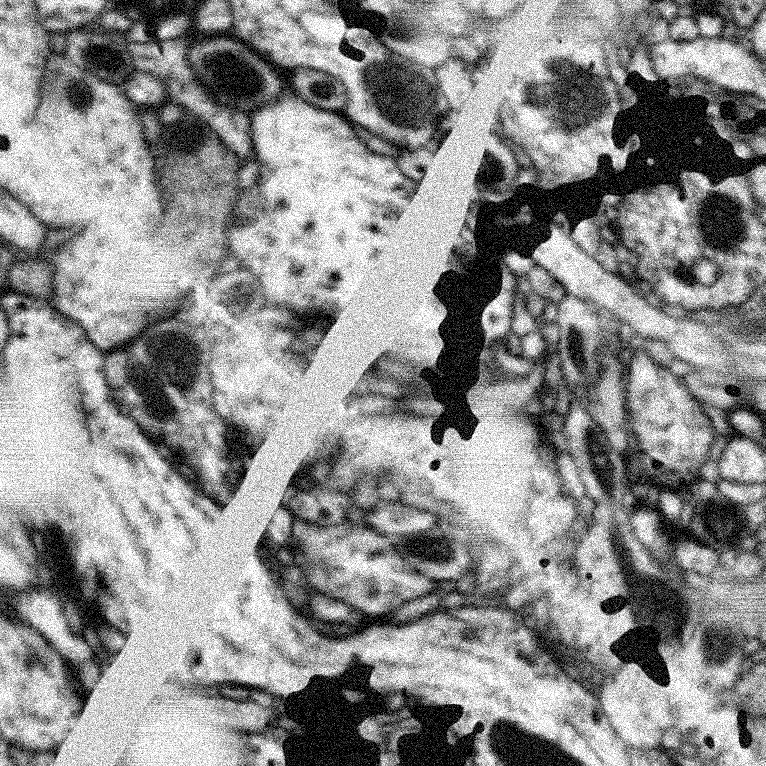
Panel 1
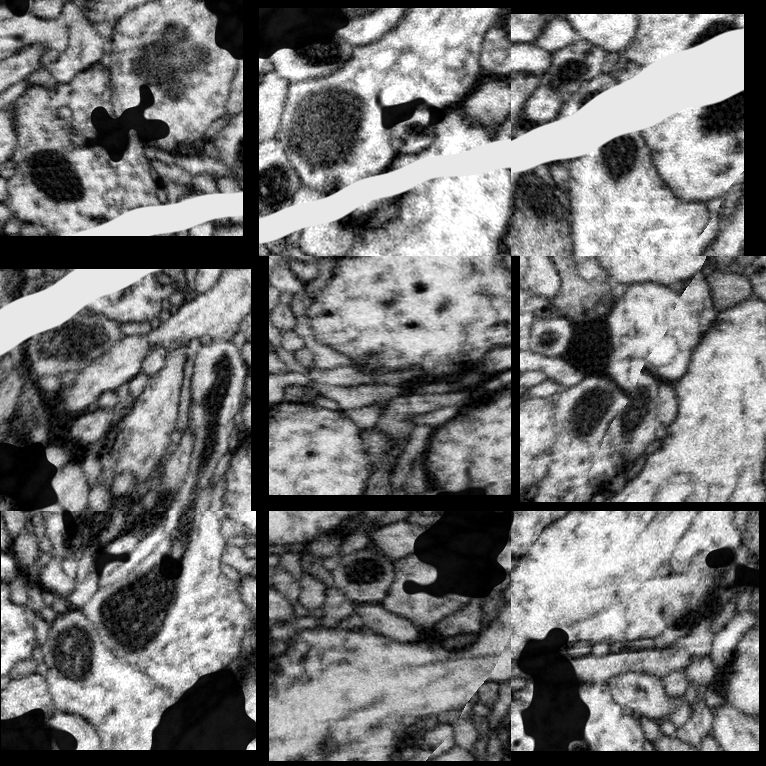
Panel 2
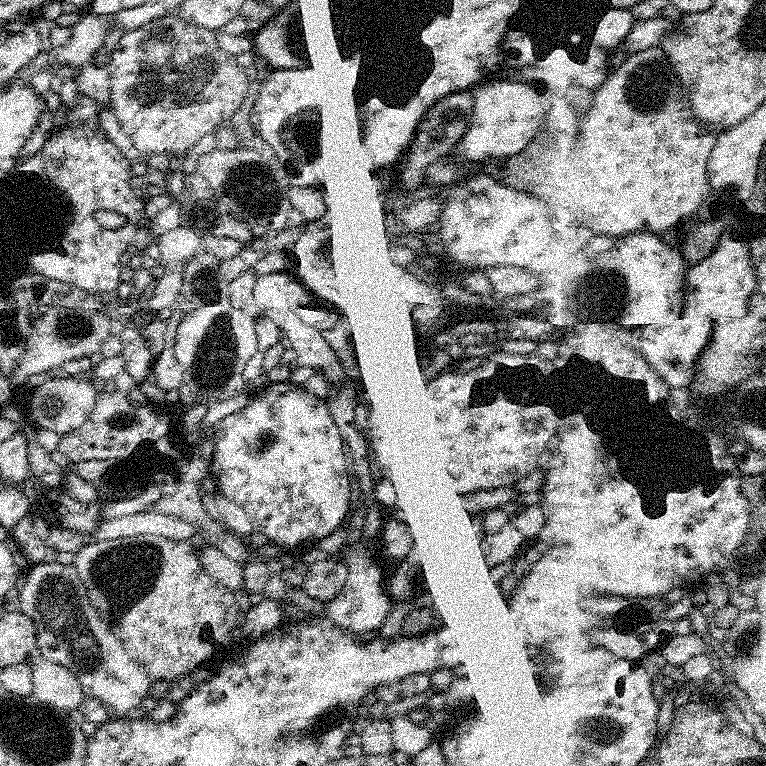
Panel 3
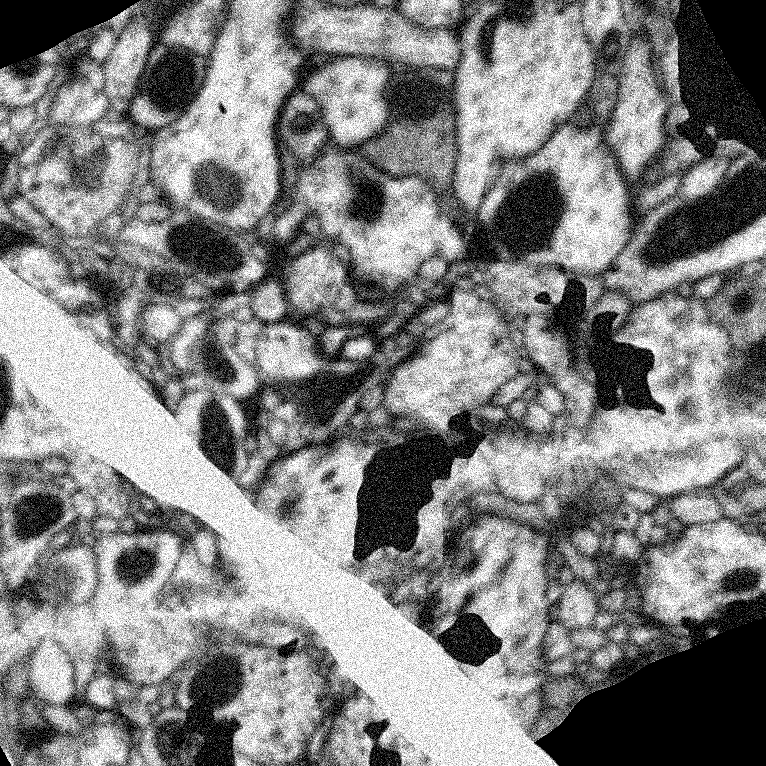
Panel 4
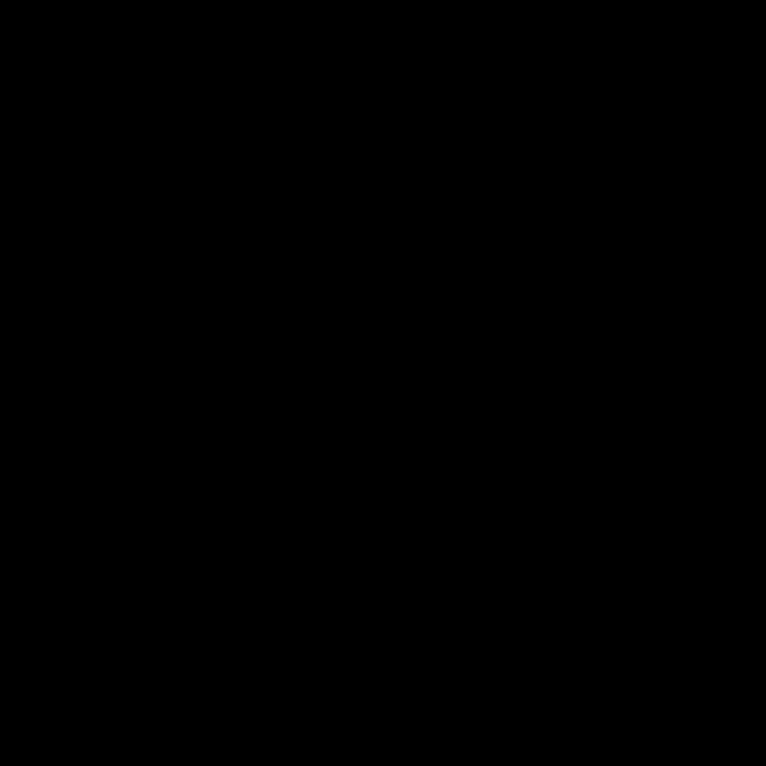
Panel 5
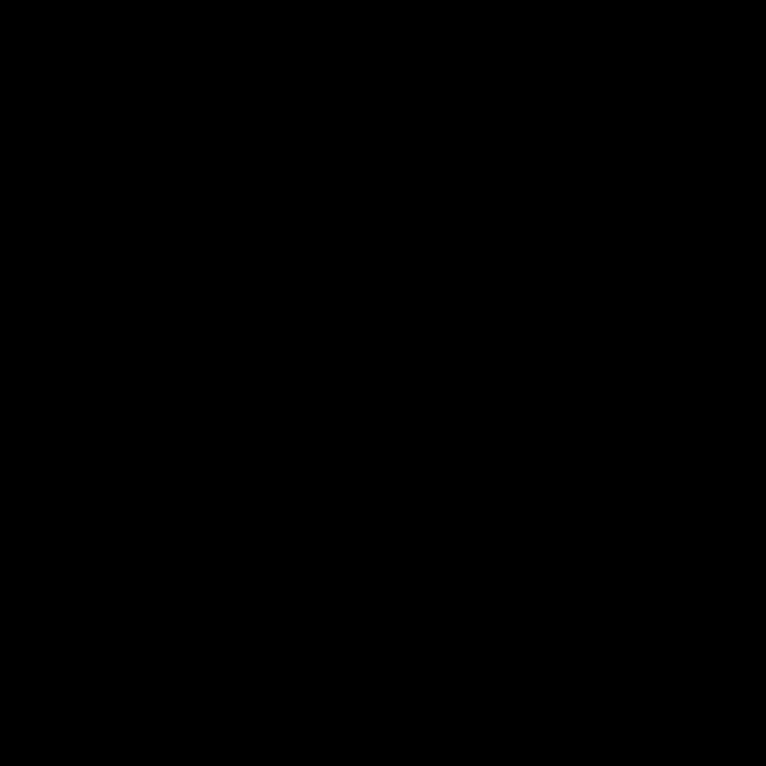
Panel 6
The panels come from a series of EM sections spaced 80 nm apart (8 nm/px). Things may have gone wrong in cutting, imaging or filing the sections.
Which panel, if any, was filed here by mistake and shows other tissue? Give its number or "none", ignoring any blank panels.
none

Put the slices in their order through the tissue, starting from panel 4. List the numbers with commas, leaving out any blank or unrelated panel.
4, 3, 2, 1

